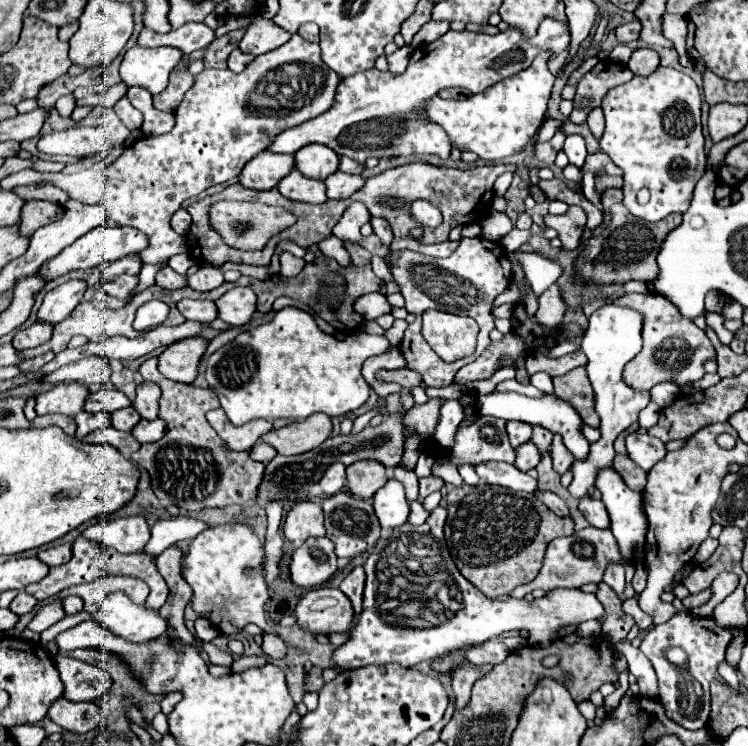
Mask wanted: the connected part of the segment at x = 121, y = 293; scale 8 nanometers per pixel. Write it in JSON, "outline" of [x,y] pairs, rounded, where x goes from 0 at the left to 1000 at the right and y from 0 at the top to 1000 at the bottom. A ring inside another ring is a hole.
{"outline":[[[163,367],[152,375],[142,375],[139,389],[152,399],[174,399],[174,391],[182,386],[182,381],[184,381],[184,370]]]}

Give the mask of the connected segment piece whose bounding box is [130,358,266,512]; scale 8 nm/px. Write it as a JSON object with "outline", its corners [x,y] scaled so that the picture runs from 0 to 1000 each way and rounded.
{"outline":[[[198,480],[187,491],[187,501],[193,509],[211,515],[217,523],[211,560],[225,568],[225,582],[206,595],[193,595],[174,617],[198,630],[203,657],[211,670],[219,676],[235,676],[241,684],[251,686],[342,670],[356,625],[340,619],[332,606],[305,603],[275,566],[273,555],[294,544],[286,525],[281,520],[262,520],[257,515],[241,515],[219,507],[211,499],[211,480]]]}

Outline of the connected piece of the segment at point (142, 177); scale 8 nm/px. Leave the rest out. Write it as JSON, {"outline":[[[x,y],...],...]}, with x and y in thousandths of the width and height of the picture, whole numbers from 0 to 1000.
{"outline":[[[393,46],[385,59],[372,67],[342,75],[332,91],[321,99],[310,99],[307,94],[270,94],[262,102],[259,115],[249,123],[241,137],[235,153],[235,169],[217,182],[190,182],[179,188],[150,220],[126,220],[115,228],[104,228],[104,233],[88,236],[83,249],[99,265],[120,265],[131,263],[136,273],[147,284],[147,295],[160,303],[176,303],[198,316],[198,330],[187,338],[190,354],[206,354],[219,359],[222,349],[233,340],[251,338],[249,319],[235,314],[227,306],[230,287],[243,276],[246,268],[265,263],[275,252],[297,244],[307,244],[318,239],[326,220],[337,214],[342,206],[356,201],[356,196],[382,172],[398,169],[414,158],[428,155],[447,139],[447,126],[457,105],[441,94],[428,78],[428,62],[406,54],[401,46]]]}

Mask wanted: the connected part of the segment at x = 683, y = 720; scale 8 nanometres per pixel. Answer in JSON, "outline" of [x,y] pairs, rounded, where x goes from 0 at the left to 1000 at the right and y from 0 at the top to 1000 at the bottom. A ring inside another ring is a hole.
{"outline":[[[909,803],[898,807],[909,820],[888,836],[874,839],[858,858],[856,871],[869,882],[882,917],[882,941],[890,960],[920,979],[936,979],[947,968],[949,954],[949,914],[960,906],[960,887],[968,885],[971,869],[979,858],[973,842],[963,842],[952,828],[930,828],[914,818]],[[896,866],[906,866],[917,874],[917,893],[909,895],[893,885]]]}

